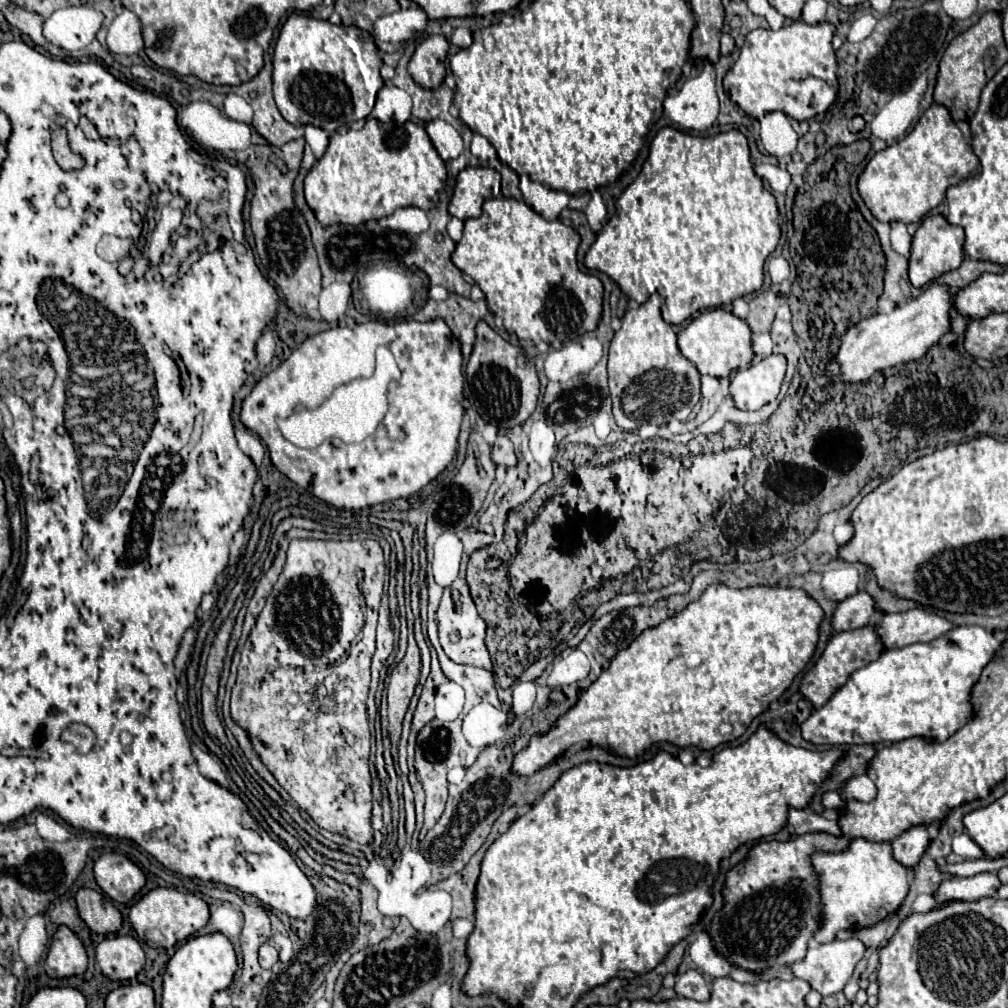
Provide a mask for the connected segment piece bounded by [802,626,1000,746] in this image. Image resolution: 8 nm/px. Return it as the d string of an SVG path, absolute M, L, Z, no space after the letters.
M958 626L928 644L910 644L896 650L884 650L878 660L852 672L846 684L838 688L822 708L812 710L808 720L802 724L802 736L806 742L830 746L900 742L914 736L944 742L960 726L972 720L972 684L978 680L982 668L992 660L998 646L1000 642L994 632L988 632L980 626Z

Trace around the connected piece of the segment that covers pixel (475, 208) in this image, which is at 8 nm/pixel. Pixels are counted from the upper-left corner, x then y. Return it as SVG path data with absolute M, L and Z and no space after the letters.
M464 168L458 174L458 182L448 204L448 212L454 218L468 220L482 214L484 200L492 198L494 184L498 186L500 174L492 168Z

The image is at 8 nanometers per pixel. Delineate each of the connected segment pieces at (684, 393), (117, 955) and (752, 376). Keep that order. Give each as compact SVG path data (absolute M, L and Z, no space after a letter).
M654 293L640 306L628 308L622 328L614 334L608 352L608 384L612 412L622 430L634 432L642 424L660 426L674 414L686 420L700 400L700 372L682 356L676 344L676 332L662 320L663 298Z
M108 936L96 946L96 962L110 980L132 980L144 966L144 950L134 936Z
M772 354L758 364L740 368L730 380L730 396L740 410L758 410L776 400L786 374L786 360Z

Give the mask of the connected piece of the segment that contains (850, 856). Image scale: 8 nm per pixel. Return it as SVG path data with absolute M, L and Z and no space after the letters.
M854 838L850 842L850 848L840 854L816 854L812 858L812 866L816 874L820 876L820 894L822 894L822 920L816 930L816 942L826 944L836 938L836 932L846 928L846 930L860 930L860 928L870 928L878 922L882 922L888 914L896 912L900 904L904 902L908 894L908 870L898 864L892 858L892 846L890 844L872 844L864 838Z

